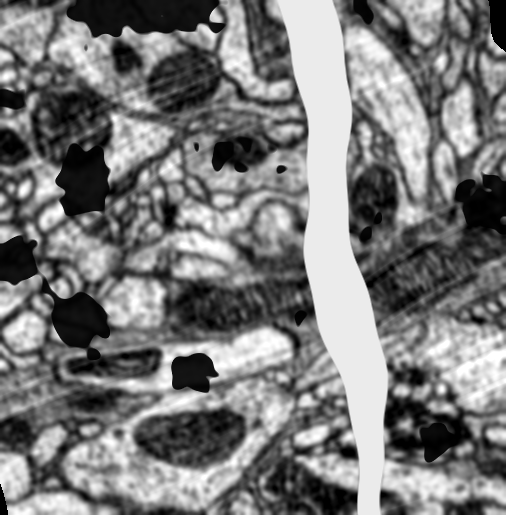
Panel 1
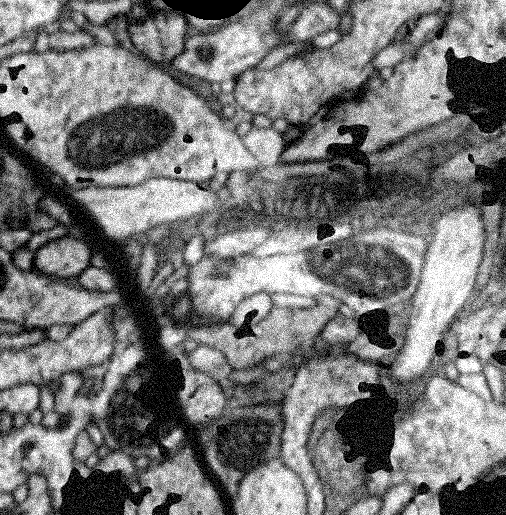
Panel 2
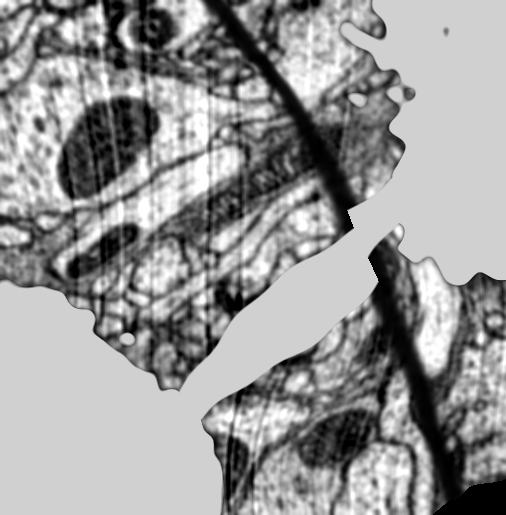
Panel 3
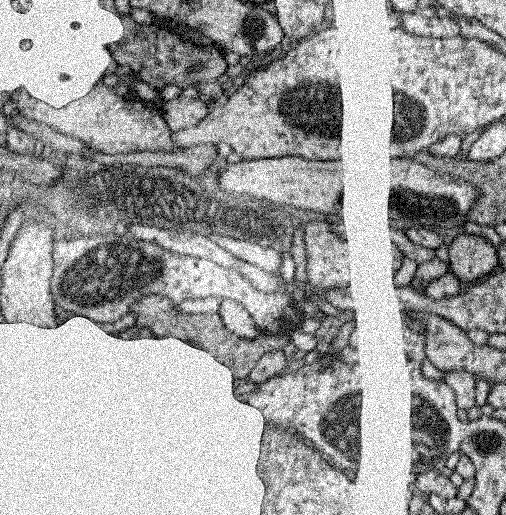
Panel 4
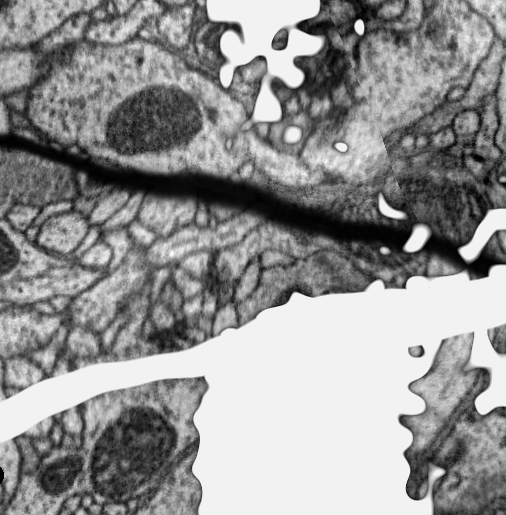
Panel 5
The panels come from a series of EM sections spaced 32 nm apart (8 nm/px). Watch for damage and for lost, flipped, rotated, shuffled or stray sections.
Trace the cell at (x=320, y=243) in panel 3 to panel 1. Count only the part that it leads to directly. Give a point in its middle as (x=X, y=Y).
(x=223, y=200)

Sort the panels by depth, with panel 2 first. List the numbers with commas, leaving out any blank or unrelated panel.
2, 4, 3, 5, 1

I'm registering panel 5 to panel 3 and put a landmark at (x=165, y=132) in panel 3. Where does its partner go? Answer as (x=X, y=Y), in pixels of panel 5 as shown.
(x=202, y=139)

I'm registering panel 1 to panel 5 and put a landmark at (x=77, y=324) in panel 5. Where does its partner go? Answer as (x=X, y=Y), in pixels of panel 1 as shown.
(x=45, y=230)

